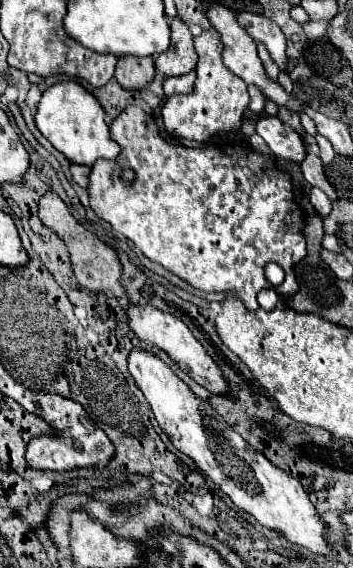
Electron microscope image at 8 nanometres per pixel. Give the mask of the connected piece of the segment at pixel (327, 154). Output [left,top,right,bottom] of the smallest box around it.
[314,134,336,164]

